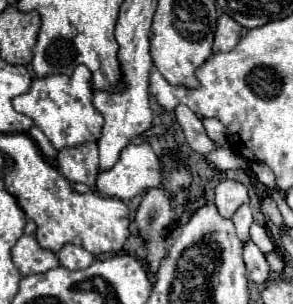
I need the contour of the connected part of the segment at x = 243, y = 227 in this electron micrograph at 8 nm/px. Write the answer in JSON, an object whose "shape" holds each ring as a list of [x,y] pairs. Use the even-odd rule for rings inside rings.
{"shape":[[[240,205],[232,217],[232,223],[236,227],[236,233],[238,233],[238,239],[240,241],[246,241],[250,235],[248,235],[248,229],[252,225],[252,209],[250,205]]]}

